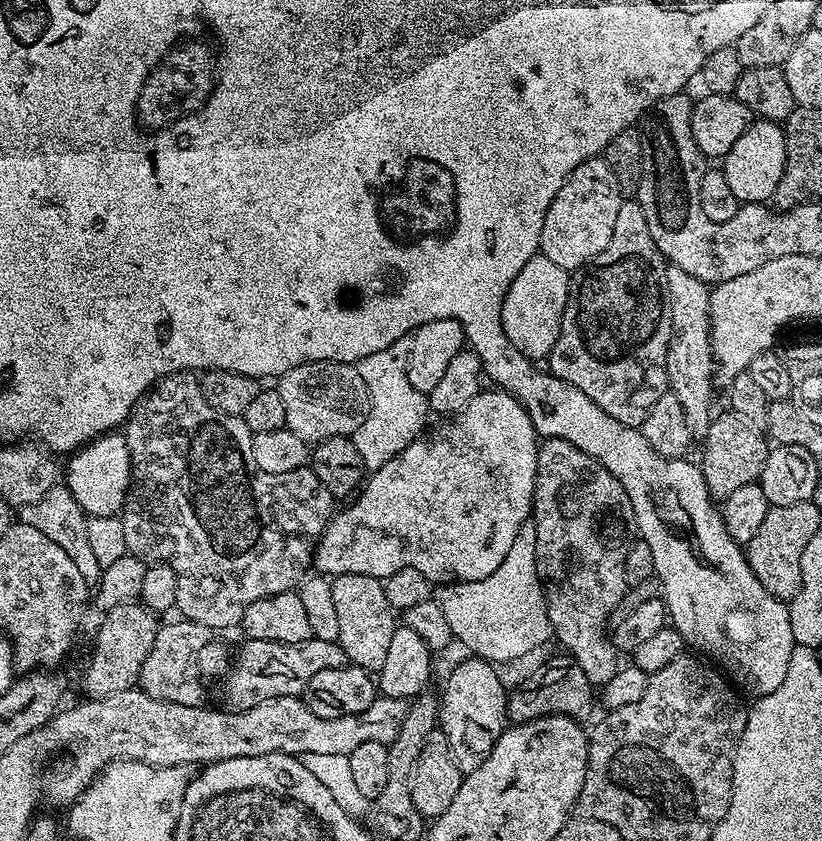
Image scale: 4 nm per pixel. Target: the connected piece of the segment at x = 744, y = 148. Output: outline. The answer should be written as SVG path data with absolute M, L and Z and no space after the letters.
M753 119L752 124L742 134L742 138L738 138L738 142L734 142L734 146L730 146L728 153L722 157L722 170L726 174L726 183L730 186L734 198L740 200L741 205L763 204L771 201L776 195L778 182L782 178L785 166L786 142L784 141L784 130L775 120Z

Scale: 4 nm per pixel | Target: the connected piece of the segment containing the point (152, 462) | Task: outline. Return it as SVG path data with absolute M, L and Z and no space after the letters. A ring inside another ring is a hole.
M195 371L175 372L163 376L157 384L153 384L128 416L122 428L122 435L128 443L129 456L132 459L131 484L123 509L118 516L125 534L127 551L148 564L165 564L176 571L178 598L175 611L180 612L179 615L183 619L193 620L213 630L232 628L235 624L237 627L244 619L246 606L258 602L258 598L270 598L274 594L293 591L305 579L306 573L313 567L314 553L320 535L332 521L334 497L330 494L330 490L326 490L326 486L322 486L318 474L314 474L311 467L290 470L290 474L266 474L266 470L258 470L258 462L254 462L251 443L246 442L243 419L214 410L214 406L206 402L206 394L202 394L200 376Z

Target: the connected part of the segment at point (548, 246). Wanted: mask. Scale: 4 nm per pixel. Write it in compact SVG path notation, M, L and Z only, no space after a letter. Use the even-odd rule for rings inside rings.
M593 158L582 162L582 166L568 173L562 190L554 194L554 202L550 202L550 210L546 210L546 218L542 222L539 255L550 258L550 262L569 270L589 264L598 254L602 254L602 250L606 250L606 242L610 242L610 234L614 234L614 217L618 215L621 199L618 178L614 178L614 173L604 159Z

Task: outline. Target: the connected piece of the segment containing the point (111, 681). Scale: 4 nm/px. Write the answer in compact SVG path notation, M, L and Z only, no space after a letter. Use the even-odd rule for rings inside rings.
M142 603L114 606L103 613L104 621L96 632L96 645L92 648L92 657L88 660L88 669L84 672L84 684L88 687L87 695L95 698L118 694L122 690L130 690L140 683L142 662L146 662L146 654L154 646L156 635L162 627L157 613L151 612Z

